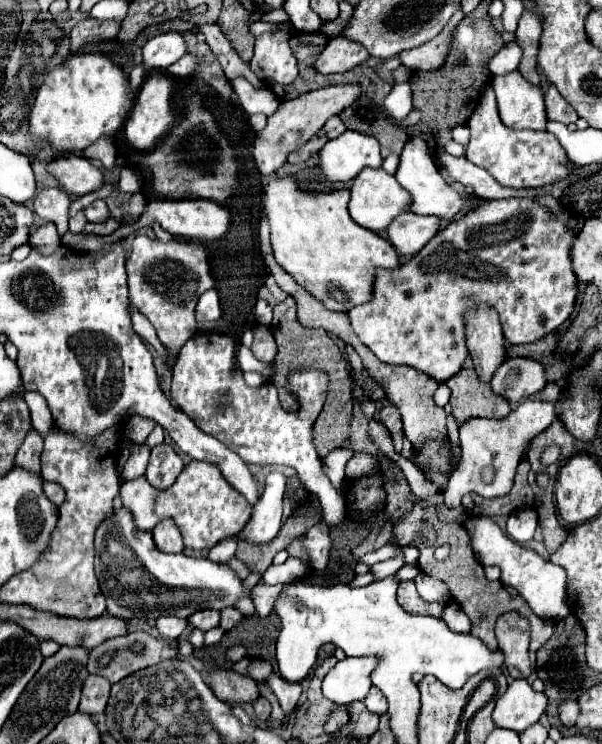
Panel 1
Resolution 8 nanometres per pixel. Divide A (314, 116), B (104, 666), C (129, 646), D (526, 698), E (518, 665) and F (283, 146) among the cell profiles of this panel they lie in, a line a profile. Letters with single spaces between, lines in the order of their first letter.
A F
B C
D
E

